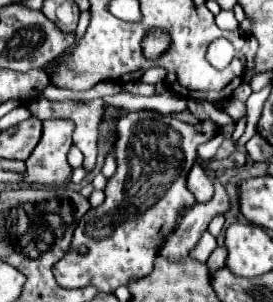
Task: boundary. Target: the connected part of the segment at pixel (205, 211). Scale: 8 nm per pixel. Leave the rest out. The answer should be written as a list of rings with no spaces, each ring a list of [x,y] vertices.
[[[205,169],[207,175],[213,179],[215,185],[215,195],[211,201],[207,203],[195,203],[195,207],[187,207],[187,211],[183,211],[183,219],[179,219],[179,227],[175,227],[175,231],[171,231],[171,235],[163,241],[163,247],[159,247],[159,255],[171,261],[179,261],[189,257],[191,249],[195,249],[199,237],[207,231],[209,221],[219,215],[225,213],[229,209],[229,197],[227,191],[223,189],[221,181],[217,179],[217,175],[211,169]]]

